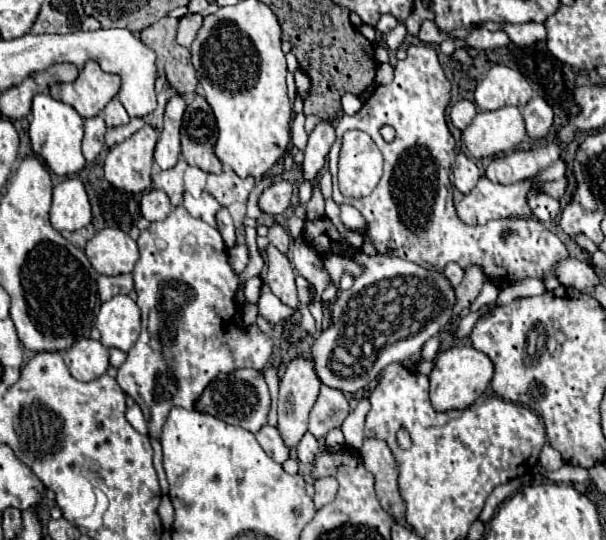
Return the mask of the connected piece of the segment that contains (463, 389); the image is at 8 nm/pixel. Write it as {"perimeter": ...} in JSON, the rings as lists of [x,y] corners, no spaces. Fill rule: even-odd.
{"perimeter":[[[450,347],[442,351],[434,361],[434,371],[430,373],[430,401],[438,411],[464,409],[472,405],[490,385],[494,365],[488,355],[474,347]]]}

